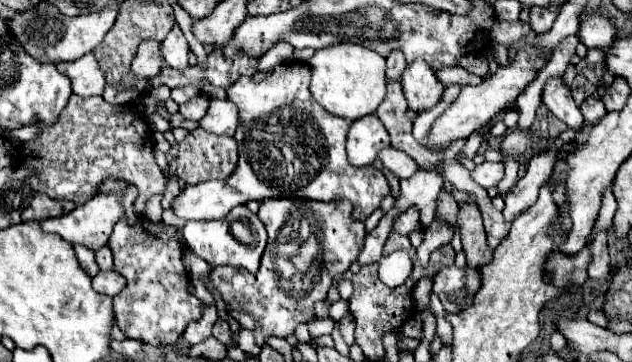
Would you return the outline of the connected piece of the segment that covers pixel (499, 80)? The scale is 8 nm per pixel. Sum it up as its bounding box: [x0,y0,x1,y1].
[426,45,546,149]

